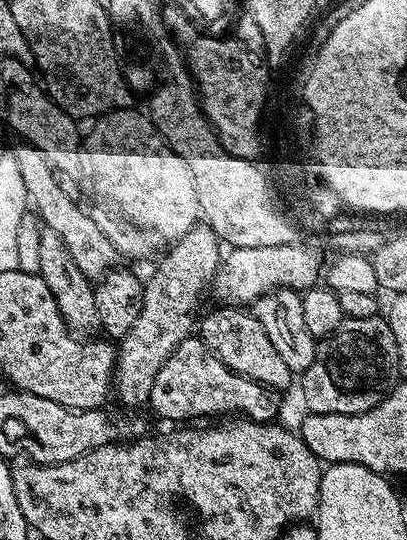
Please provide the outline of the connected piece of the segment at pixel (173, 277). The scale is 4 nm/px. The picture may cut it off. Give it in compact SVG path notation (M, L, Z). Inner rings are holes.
M204 221L198 222L197 225L193 226L191 230L188 230L187 233L184 234L183 237L177 239L170 247L172 247L171 251L162 259L159 268L157 268L150 279L146 280L144 287L144 295L143 295L143 308L140 309L140 316L138 320L135 321L135 325L132 326L131 333L127 333L117 347L117 361L114 364L114 386L113 391L115 397L117 395L118 399L127 407L127 409L133 409L129 407L143 407L146 406L149 402L149 397L151 393L151 389L154 387L155 375L159 373L159 369L162 368L164 361L166 361L167 357L178 347L185 339L190 338L192 334L192 327L194 330L195 327L195 315L193 319L193 313L205 291L208 290L208 287L213 282L213 277L217 272L218 265L221 263L223 258L223 253L221 248L221 240L218 238L217 234L210 226L207 226Z

